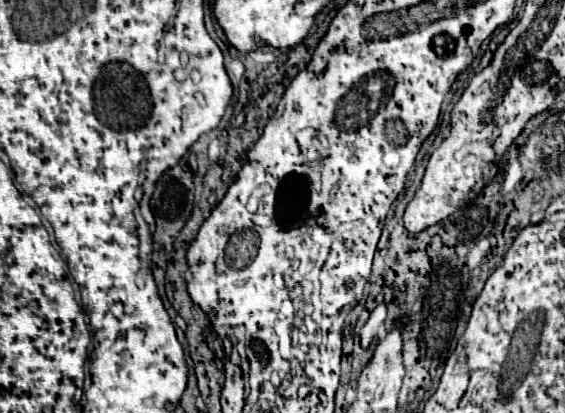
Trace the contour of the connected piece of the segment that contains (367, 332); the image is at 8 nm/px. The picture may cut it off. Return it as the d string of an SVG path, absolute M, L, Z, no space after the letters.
M379 303L379 305L371 311L367 323L363 325L363 329L361 329L361 333L359 333L359 335L361 335L361 343L363 343L363 347L369 347L371 341L377 337L379 325L383 323L383 321L381 321L381 309L385 309L385 303Z

